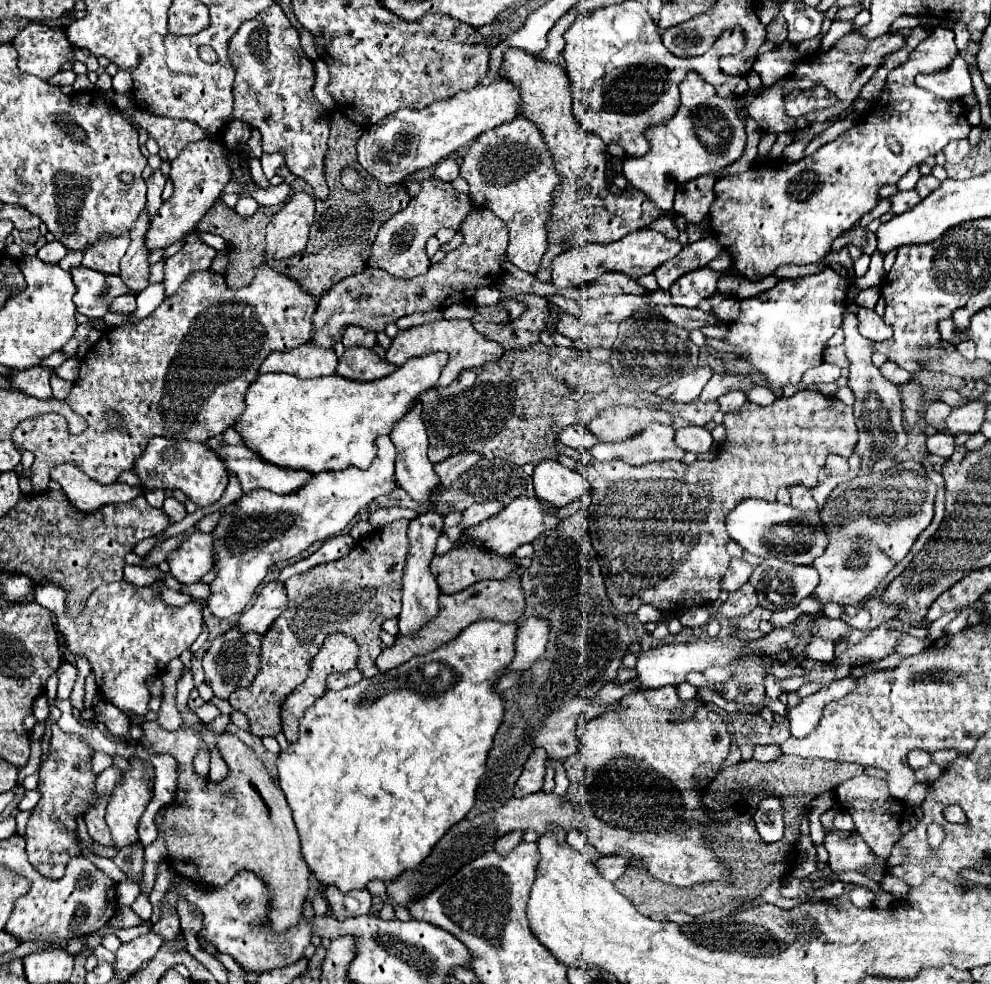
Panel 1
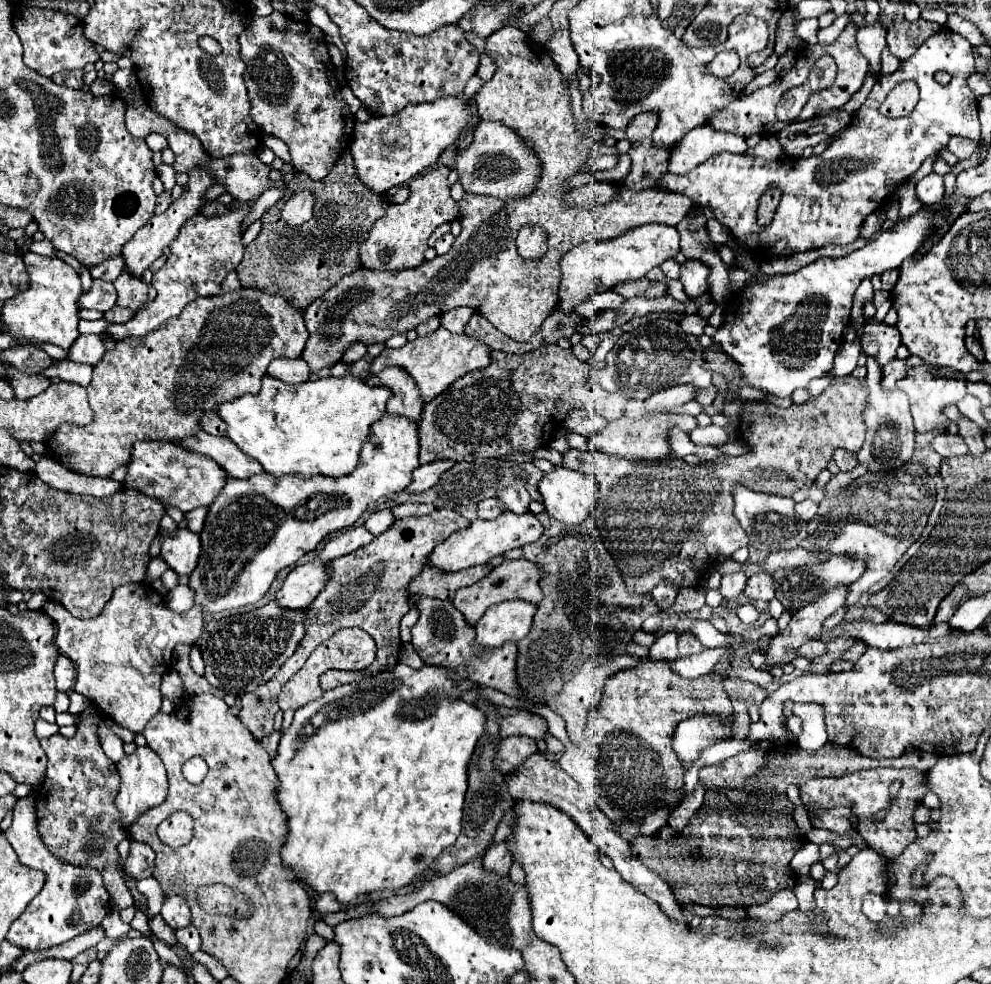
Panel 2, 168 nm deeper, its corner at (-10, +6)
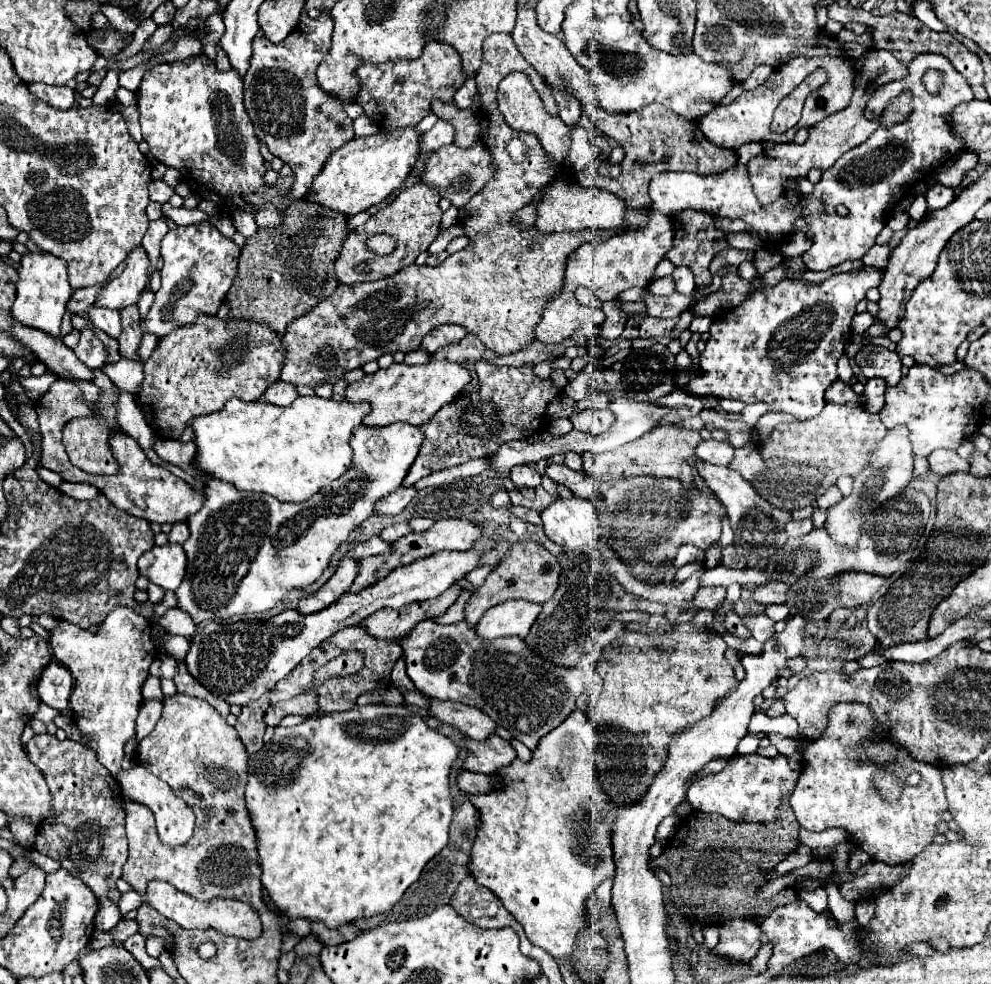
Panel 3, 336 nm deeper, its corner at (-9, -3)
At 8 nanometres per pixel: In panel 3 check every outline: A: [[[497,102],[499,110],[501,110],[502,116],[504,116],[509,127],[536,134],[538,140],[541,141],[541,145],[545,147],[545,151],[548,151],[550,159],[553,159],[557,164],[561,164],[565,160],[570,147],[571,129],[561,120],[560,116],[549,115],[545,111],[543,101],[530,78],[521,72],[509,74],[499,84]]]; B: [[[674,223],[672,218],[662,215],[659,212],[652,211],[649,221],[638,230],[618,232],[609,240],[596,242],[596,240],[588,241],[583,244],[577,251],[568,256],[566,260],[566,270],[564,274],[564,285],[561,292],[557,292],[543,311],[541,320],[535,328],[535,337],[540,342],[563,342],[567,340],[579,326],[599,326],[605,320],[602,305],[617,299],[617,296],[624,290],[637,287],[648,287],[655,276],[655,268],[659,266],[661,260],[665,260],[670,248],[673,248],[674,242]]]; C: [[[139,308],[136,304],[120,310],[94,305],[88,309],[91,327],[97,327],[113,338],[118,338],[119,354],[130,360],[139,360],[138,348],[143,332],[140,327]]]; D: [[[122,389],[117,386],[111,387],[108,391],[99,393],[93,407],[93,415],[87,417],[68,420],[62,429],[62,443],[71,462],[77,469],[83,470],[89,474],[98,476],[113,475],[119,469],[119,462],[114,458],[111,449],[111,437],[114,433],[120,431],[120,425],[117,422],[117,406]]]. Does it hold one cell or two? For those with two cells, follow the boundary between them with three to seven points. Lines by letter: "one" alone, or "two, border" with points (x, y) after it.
A: one
B: one
C: two, border (119, 311), (121, 331), (118, 339)
D: one

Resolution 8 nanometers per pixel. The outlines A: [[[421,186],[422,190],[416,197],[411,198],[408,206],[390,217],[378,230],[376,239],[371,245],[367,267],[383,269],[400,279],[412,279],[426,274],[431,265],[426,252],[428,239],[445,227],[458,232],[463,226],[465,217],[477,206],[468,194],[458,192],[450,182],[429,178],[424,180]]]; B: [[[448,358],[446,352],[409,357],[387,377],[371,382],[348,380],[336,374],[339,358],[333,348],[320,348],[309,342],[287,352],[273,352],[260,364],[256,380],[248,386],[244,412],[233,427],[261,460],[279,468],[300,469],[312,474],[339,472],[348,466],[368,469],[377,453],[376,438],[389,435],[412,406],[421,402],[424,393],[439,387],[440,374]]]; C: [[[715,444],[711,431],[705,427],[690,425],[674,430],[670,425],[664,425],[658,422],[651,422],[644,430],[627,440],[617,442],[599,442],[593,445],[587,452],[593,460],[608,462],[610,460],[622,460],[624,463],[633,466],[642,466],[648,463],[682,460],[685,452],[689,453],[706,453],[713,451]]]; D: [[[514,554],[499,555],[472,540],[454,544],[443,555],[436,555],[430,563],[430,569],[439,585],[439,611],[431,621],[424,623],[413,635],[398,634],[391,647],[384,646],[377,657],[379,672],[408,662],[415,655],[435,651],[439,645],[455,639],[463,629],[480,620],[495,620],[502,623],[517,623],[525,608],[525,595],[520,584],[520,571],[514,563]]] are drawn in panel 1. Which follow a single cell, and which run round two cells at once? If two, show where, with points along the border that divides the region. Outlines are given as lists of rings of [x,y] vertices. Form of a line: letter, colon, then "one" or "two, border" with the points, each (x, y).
A: one
B: two, border (259, 374), (270, 371), (290, 372), (307, 377), (335, 374)
C: two, border (675, 430), (673, 440), (684, 452)
D: two, border (517, 571), (511, 572), (503, 579), (480, 580), (457, 592), (441, 593)

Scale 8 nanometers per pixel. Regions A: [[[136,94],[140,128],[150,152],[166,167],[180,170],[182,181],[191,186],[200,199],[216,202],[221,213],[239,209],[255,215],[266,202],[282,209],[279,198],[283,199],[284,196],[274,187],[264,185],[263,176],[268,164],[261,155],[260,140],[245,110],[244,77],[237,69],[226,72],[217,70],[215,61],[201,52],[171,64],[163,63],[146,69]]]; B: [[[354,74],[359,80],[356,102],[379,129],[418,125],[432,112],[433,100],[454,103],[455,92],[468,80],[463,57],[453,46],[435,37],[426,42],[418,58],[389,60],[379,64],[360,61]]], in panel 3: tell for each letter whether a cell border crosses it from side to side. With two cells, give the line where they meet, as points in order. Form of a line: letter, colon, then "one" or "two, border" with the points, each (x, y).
A: one
B: one

